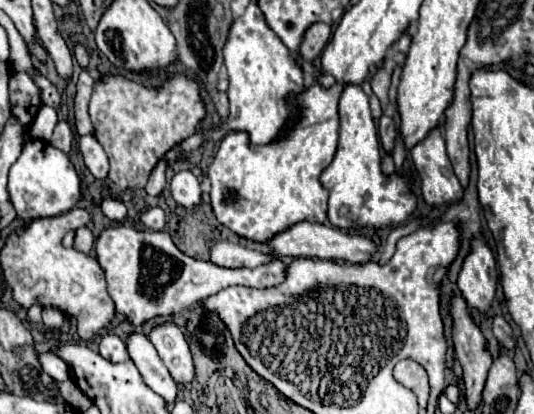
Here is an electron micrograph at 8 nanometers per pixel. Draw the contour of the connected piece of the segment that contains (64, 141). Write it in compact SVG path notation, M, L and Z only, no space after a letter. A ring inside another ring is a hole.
M61 120L57 126L55 126L55 132L53 132L53 138L49 140L55 148L63 150L65 154L71 152L71 144L73 144L73 132L71 132L71 126L67 120Z

